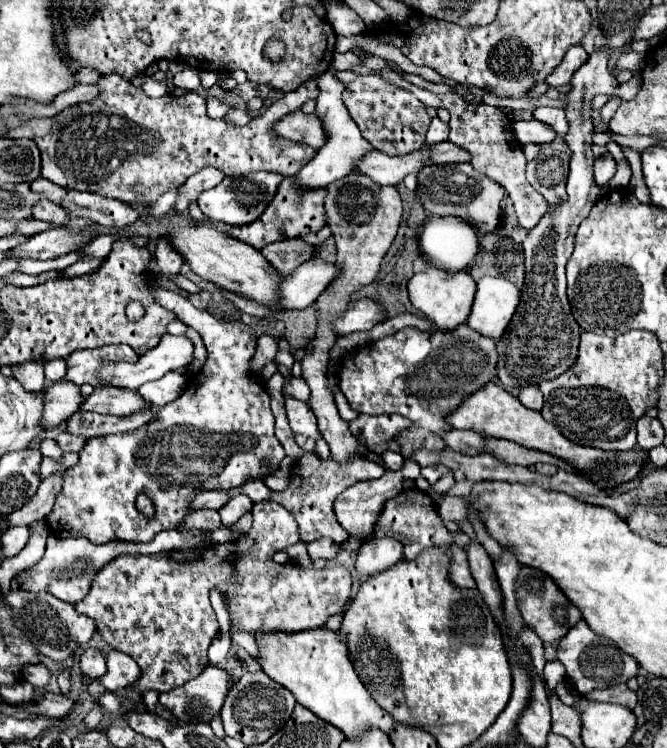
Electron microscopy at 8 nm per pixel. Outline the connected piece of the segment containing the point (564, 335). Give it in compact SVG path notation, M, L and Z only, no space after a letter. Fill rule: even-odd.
M600 50L592 54L574 74L570 82L570 92L566 94L566 118L568 118L568 134L564 136L564 142L572 150L570 158L570 176L568 176L568 202L562 202L560 206L552 206L550 212L540 220L538 226L534 226L526 240L524 240L524 256L526 256L526 282L522 288L522 298L518 304L518 310L508 324L504 336L496 342L498 350L498 380L508 390L518 390L530 384L538 384L540 380L554 380L570 364L574 364L578 356L578 344L580 344L580 326L576 324L568 298L566 298L566 262L574 248L574 234L578 224L590 214L592 206L602 196L602 190L598 184L594 184L594 170L592 162L594 156L590 156L590 144L592 144L592 98L596 94L610 94L620 96L622 100L630 100L641 86L640 75L634 75L629 81L620 84L612 72L608 70L608 52Z

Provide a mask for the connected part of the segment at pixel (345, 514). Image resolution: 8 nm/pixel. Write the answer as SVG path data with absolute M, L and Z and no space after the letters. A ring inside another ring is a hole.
M406 458L404 460L404 466L396 472L392 470L386 470L386 474L378 480L370 480L370 482L358 482L354 486L350 486L348 490L344 490L336 502L334 502L334 512L336 512L336 518L338 522L344 526L344 530L350 534L350 538L358 538L358 540L368 540L372 536L372 530L374 530L374 524L380 516L380 508L382 504L390 498L390 496L396 496L398 492L402 492L402 480L416 480L421 476L420 466L414 460Z

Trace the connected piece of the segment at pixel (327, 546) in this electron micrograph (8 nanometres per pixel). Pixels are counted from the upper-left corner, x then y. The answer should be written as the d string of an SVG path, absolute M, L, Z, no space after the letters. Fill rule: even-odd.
M322 538L322 540L316 540L316 542L308 544L308 556L310 556L310 560L318 560L318 558L332 560L332 558L336 558L338 552L340 552L340 544L336 544L330 538Z

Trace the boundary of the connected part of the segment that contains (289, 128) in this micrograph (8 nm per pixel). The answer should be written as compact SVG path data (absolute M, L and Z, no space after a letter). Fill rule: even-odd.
M300 110L290 112L282 120L274 122L272 130L282 138L288 138L288 140L300 142L300 144L310 144L316 150L326 142L326 134L324 134L324 128L322 128L318 116L304 114Z

